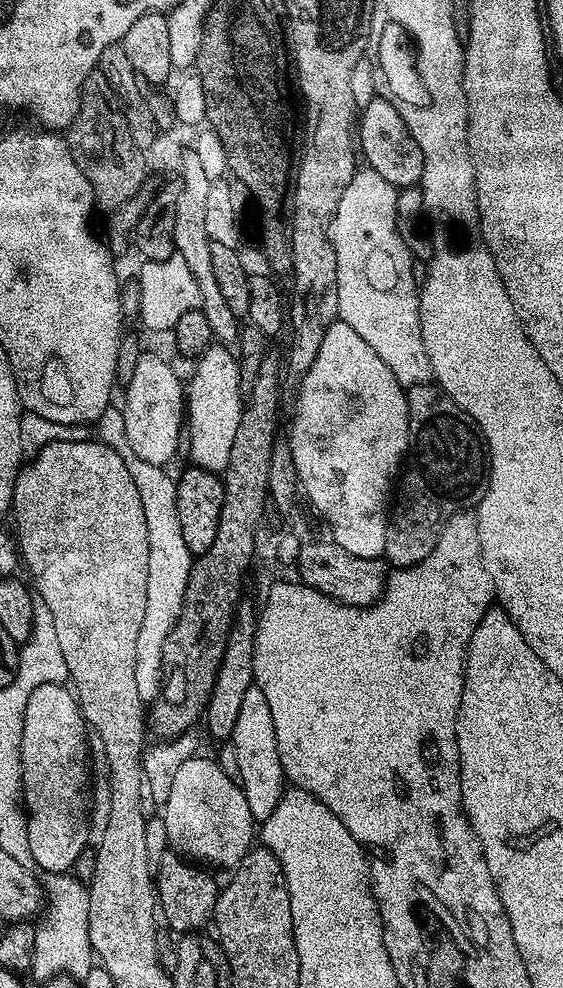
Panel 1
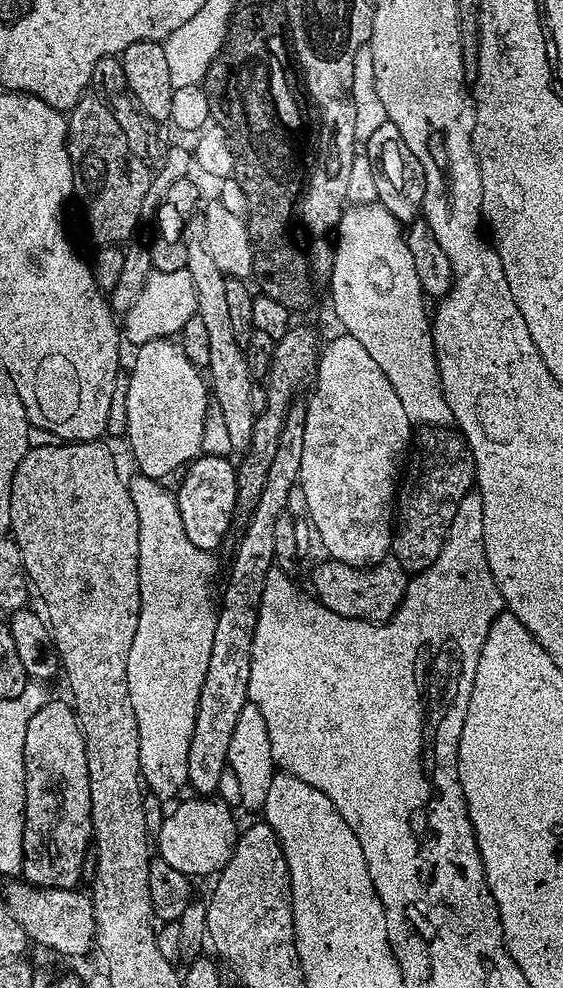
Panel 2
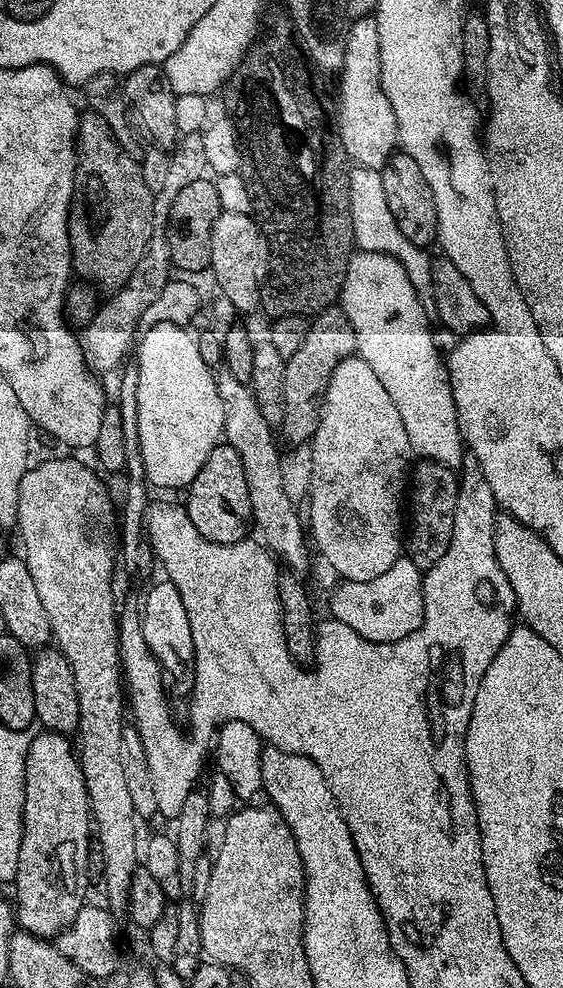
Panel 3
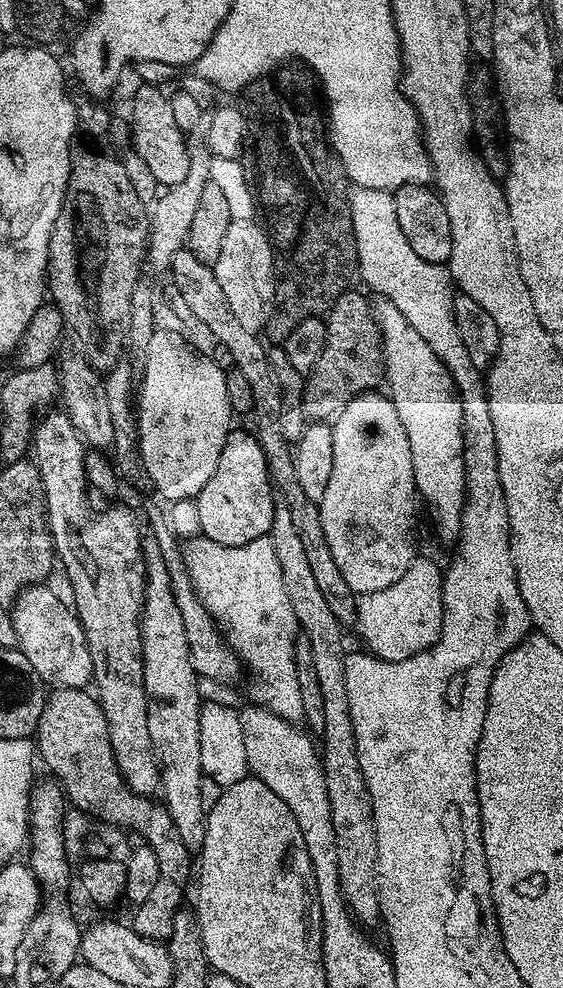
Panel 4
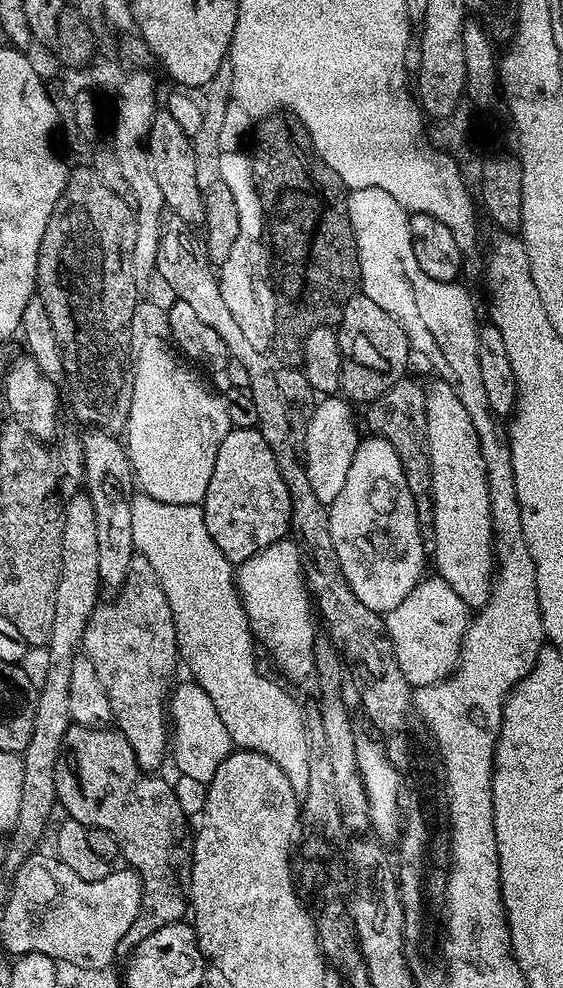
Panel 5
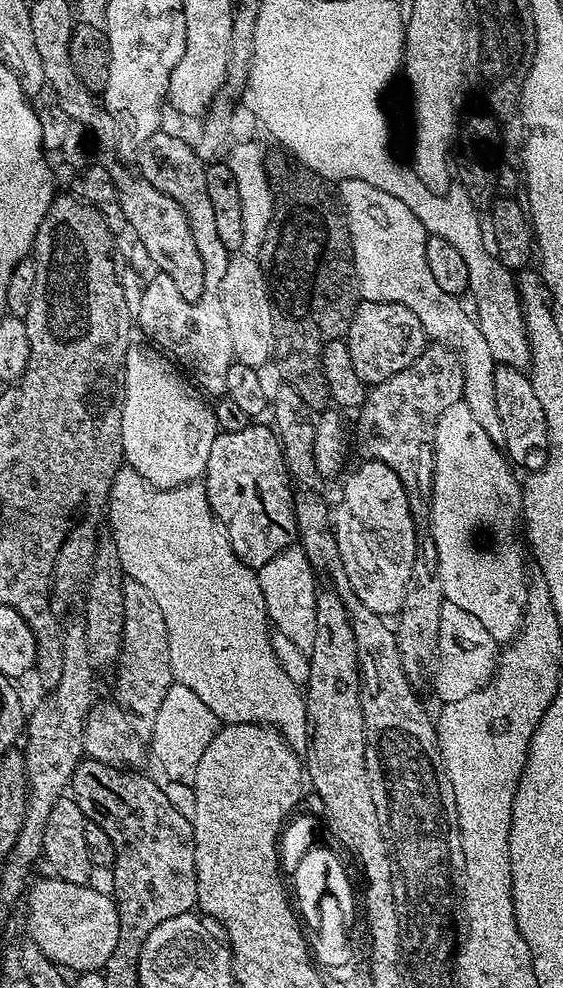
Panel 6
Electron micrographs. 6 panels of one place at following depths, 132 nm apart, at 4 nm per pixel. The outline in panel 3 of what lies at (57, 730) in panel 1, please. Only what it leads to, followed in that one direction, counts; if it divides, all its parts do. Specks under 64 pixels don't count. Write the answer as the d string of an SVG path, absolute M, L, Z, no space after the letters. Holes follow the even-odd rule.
M40 730L32 736L26 754L24 775L24 837L20 851L20 871L16 873L15 887L20 887L20 908L24 911L23 931L37 938L55 938L74 922L78 910L86 903L86 850L90 839L90 809L80 757L67 735L62 732Z

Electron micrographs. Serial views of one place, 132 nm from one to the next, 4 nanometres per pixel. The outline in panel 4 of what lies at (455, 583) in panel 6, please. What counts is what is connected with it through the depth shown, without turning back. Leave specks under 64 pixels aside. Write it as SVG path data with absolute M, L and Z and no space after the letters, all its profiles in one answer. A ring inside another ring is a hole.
M387 298L375 301L374 311L380 324L380 337L384 339L384 380L386 395L394 402L394 410L398 410L398 418L402 418L402 427L406 429L406 438L410 442L410 462L414 462L414 482L419 499L428 503L432 516L436 519L436 528L440 536L448 542L460 537L460 519L466 499L466 466L464 465L464 443L462 442L462 406L452 404L452 400L460 400L456 391L456 383L452 380L450 370L430 350L430 346L418 335L418 330L402 318L402 310L394 306Z

